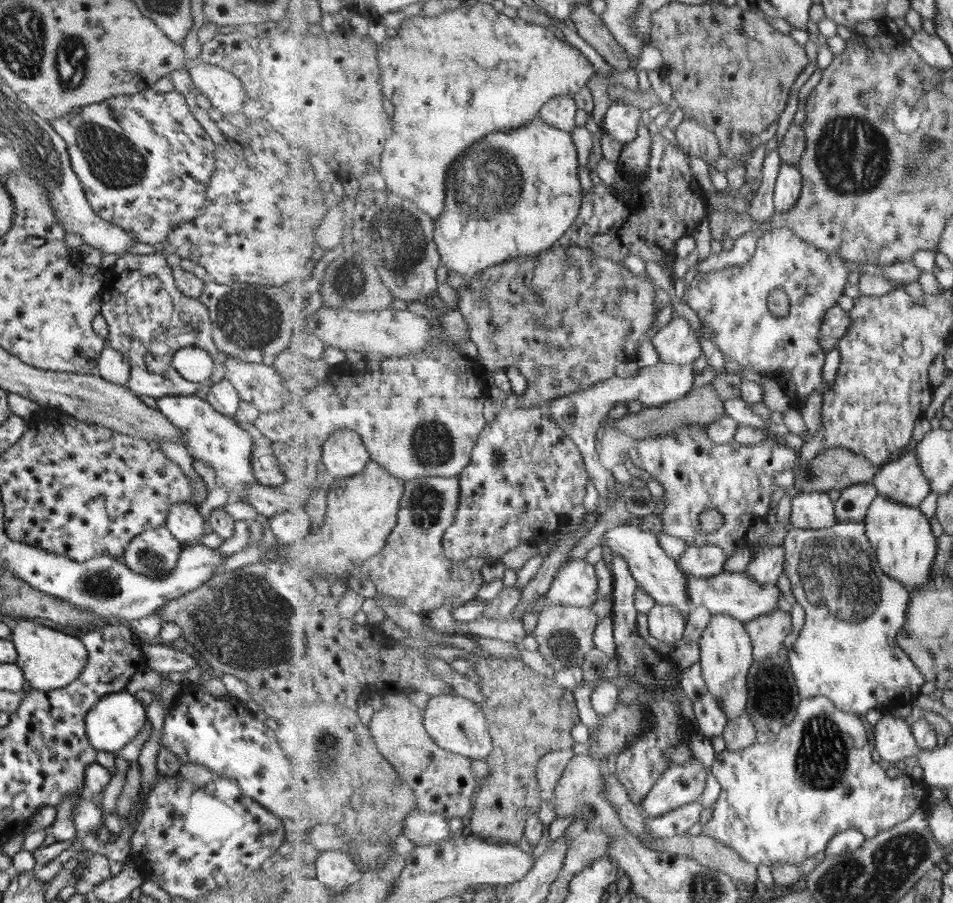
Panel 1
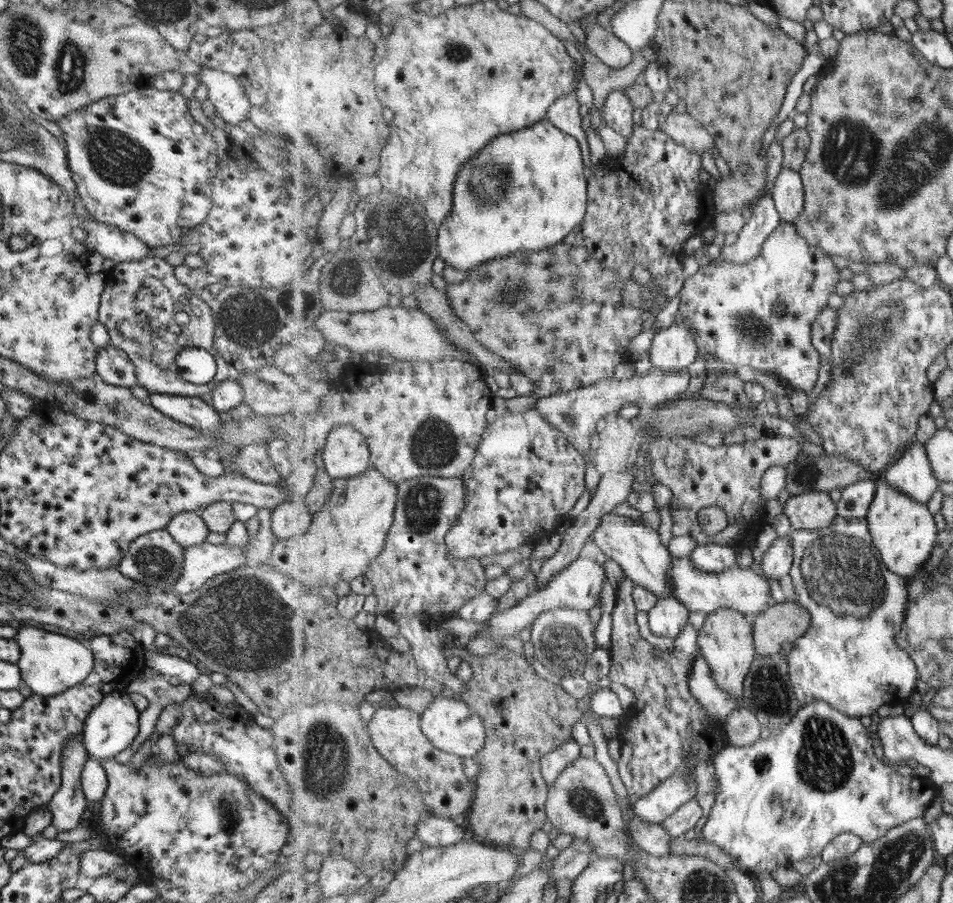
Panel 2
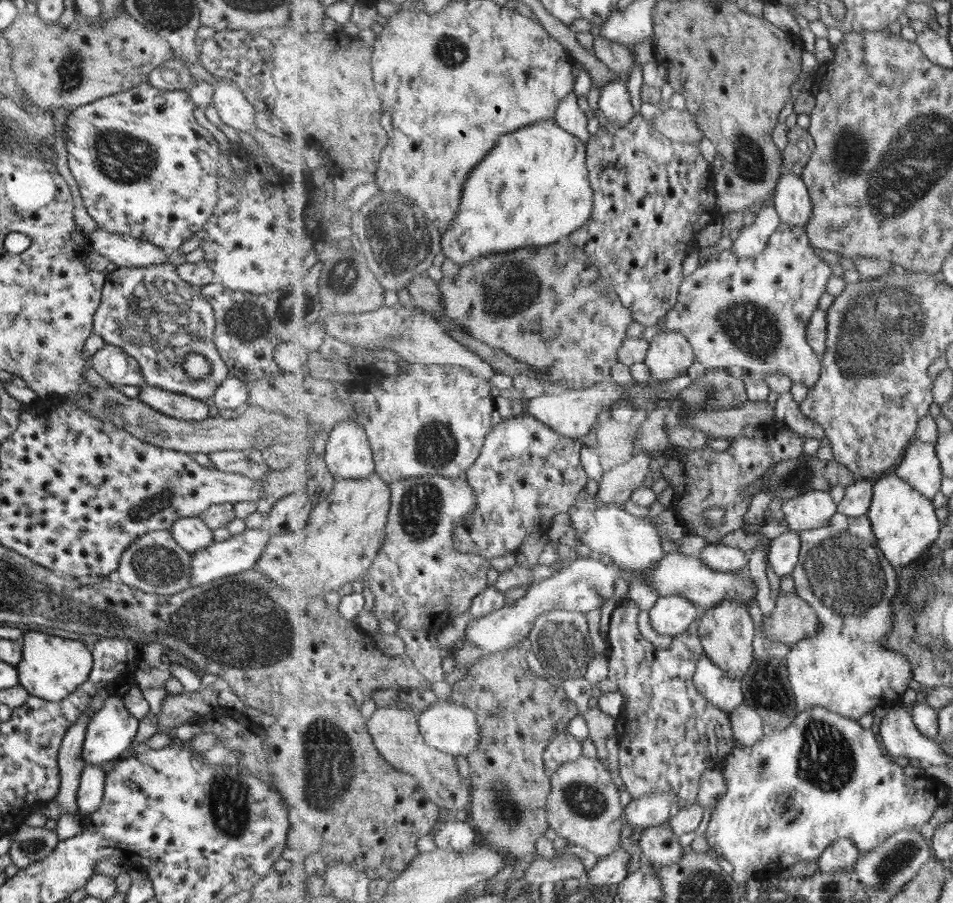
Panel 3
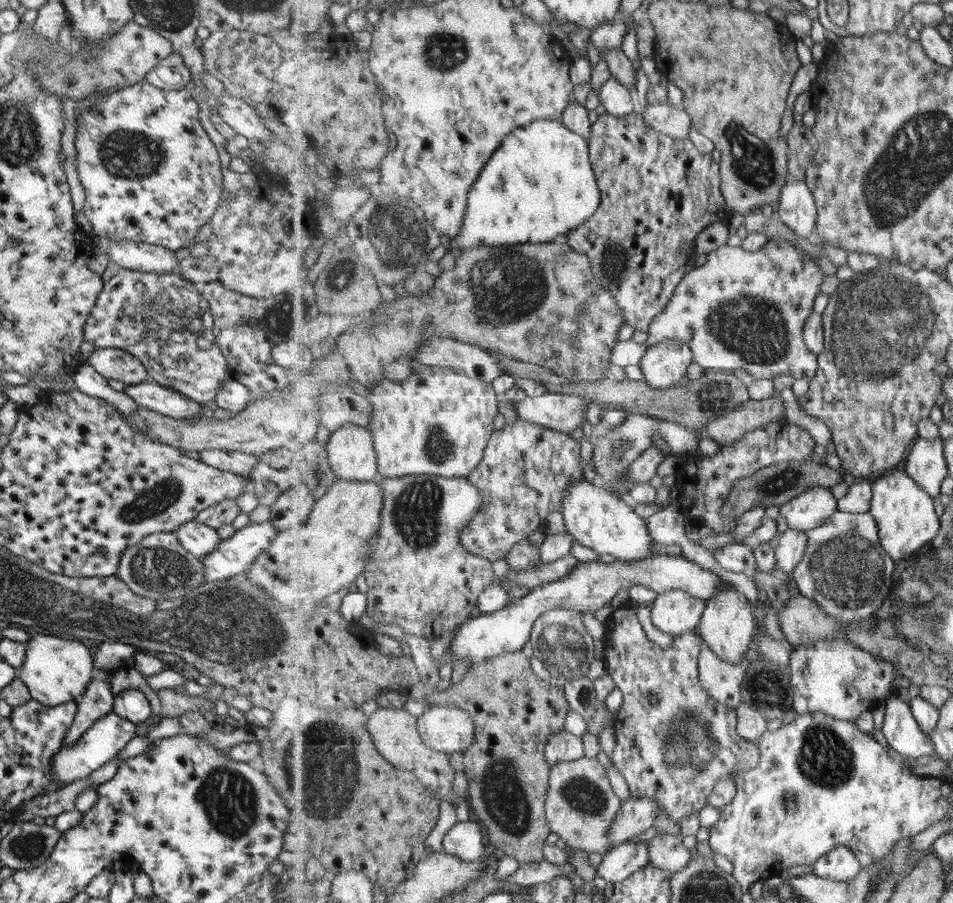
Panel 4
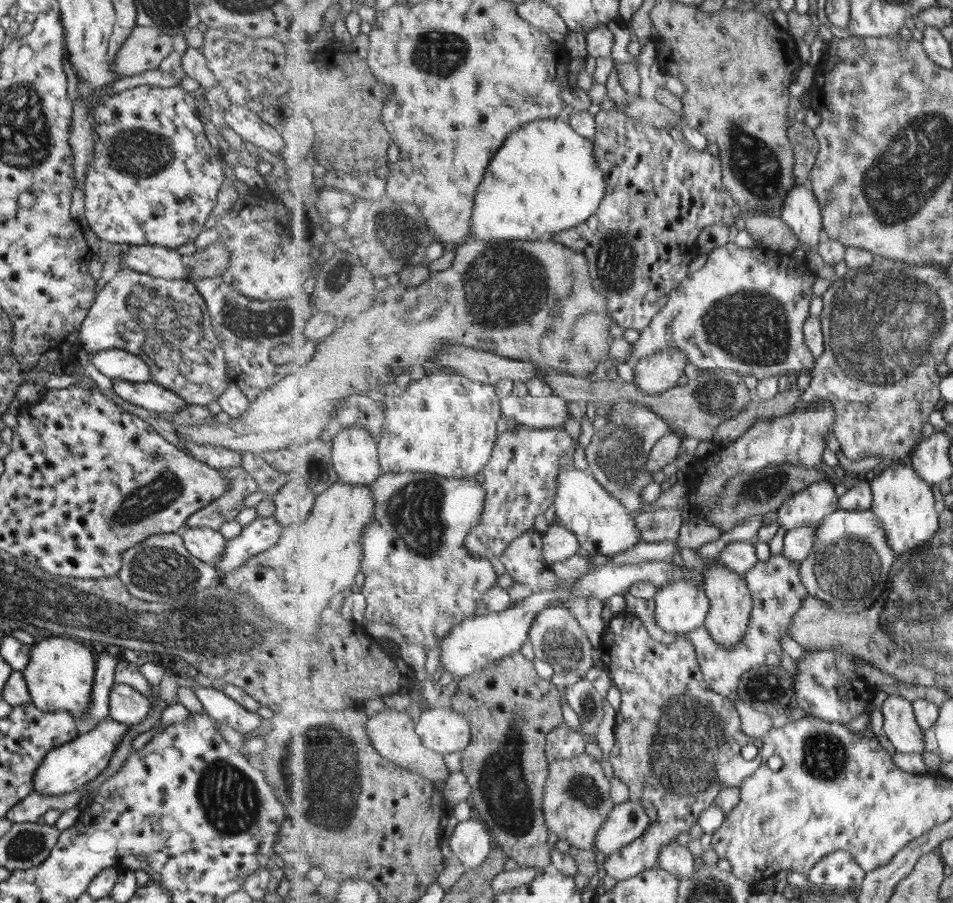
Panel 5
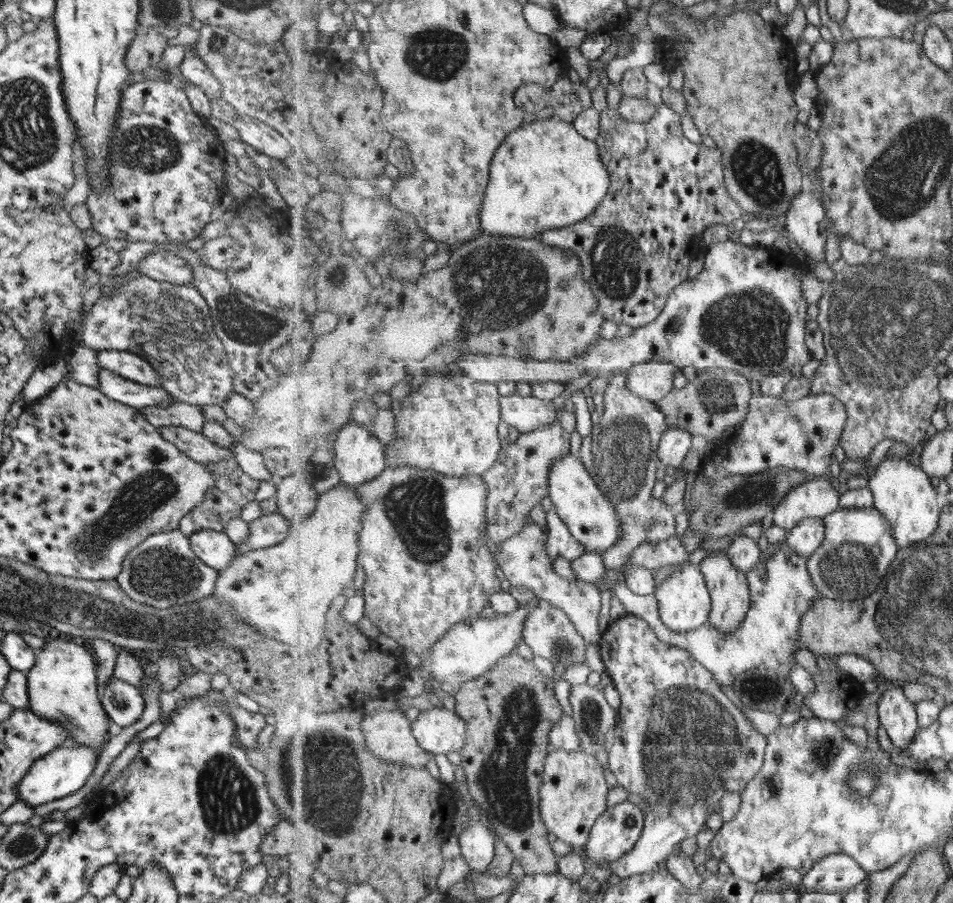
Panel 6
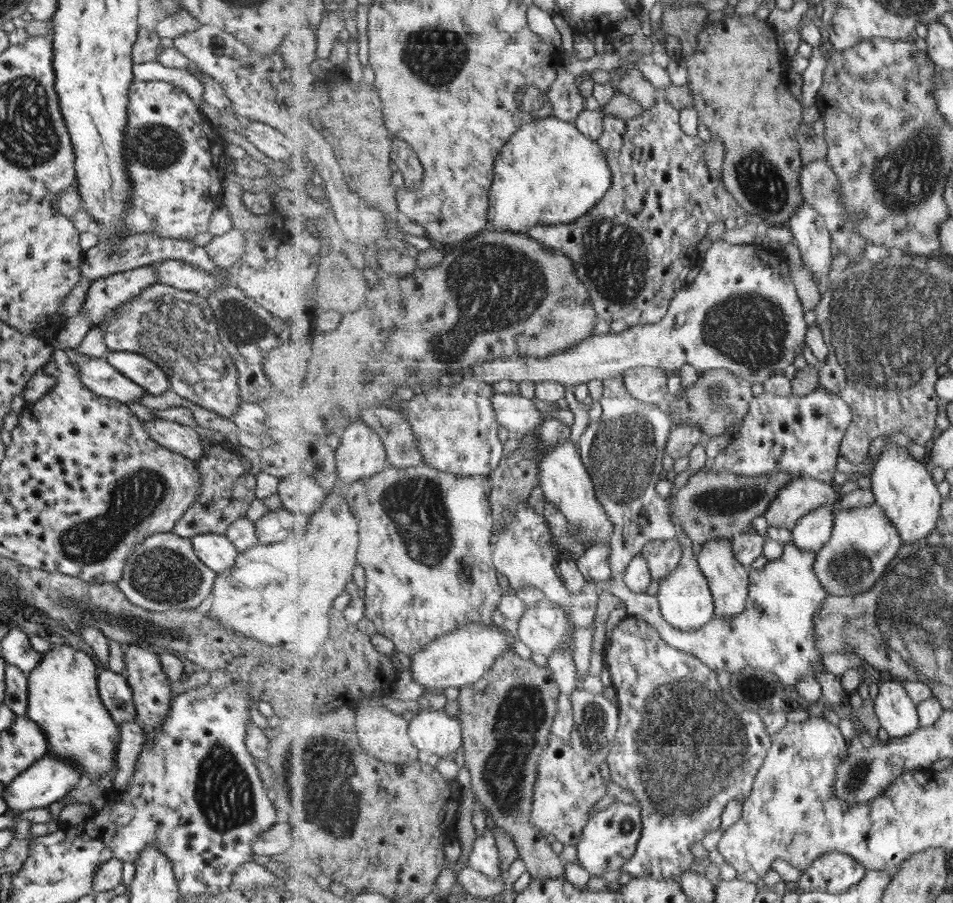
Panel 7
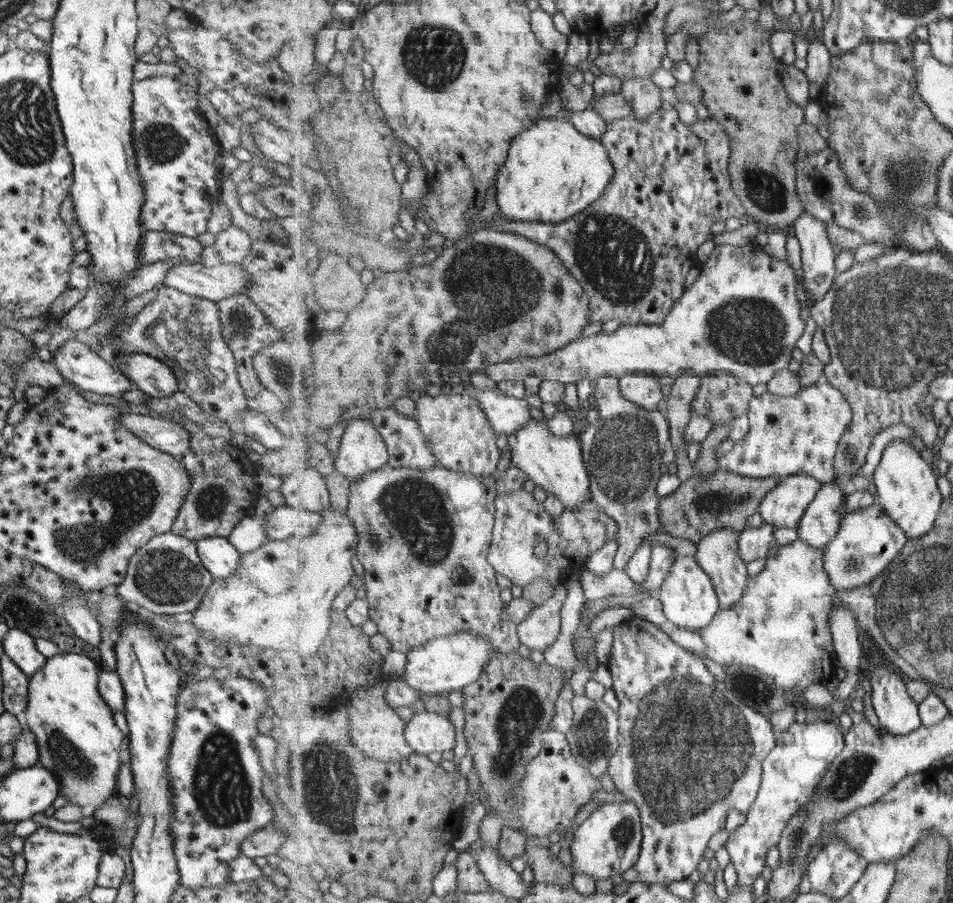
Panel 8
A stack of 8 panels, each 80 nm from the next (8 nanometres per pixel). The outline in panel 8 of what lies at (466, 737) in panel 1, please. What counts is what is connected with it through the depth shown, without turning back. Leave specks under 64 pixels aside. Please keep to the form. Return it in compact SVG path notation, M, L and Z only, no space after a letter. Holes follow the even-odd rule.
M426 707L412 713L406 726L406 739L417 753L441 753L455 748L457 730L447 715Z

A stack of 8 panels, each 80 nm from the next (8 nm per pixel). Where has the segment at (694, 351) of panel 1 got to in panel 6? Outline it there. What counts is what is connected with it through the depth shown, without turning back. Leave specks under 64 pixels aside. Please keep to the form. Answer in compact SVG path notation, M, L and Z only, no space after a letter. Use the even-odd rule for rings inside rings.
M650 361L628 372L626 385L636 395L655 403L672 391L677 371L679 368L671 363Z

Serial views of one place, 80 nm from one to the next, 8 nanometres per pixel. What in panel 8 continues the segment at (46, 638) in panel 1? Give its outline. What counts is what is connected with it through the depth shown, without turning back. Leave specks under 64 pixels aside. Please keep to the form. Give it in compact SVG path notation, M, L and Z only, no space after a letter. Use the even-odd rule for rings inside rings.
M58 654L57 656L52 656L47 658L45 664L31 677L28 677L28 699L26 702L24 714L24 726L33 733L35 746L37 749L37 760L38 764L41 765L45 770L50 770L51 775L59 781L61 785L60 795L65 795L69 799L69 803L75 806L81 807L85 813L89 813L92 816L99 807L101 803L107 800L109 797L118 796L115 785L115 777L117 776L117 770L119 770L119 752L123 749L124 737L119 731L119 728L113 722L112 710L105 704L105 701L101 698L99 691L97 690L98 674L95 663L91 661L88 657L77 656L77 654Z

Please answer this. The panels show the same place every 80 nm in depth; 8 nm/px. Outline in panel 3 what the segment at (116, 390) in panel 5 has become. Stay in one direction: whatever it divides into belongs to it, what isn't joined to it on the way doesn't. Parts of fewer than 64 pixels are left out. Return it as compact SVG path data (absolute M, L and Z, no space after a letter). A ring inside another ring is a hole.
M145 384L138 386L137 399L149 408L179 420L204 421L213 415L201 400Z

